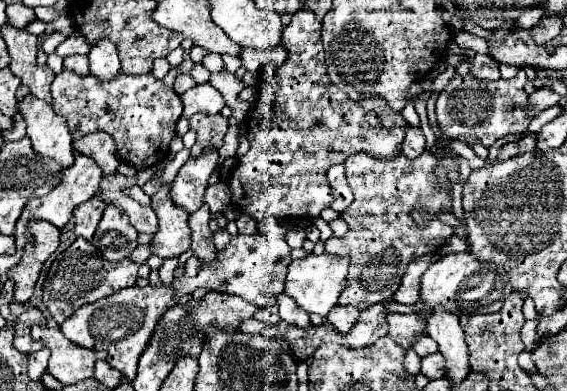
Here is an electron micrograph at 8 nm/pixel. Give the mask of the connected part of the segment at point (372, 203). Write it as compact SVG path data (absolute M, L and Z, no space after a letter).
M425 151L415 159L403 153L393 159L377 159L369 153L353 153L345 161L347 181L355 201L341 213L349 231L345 237L325 241L325 251L331 255L349 255L349 273L339 303L367 309L373 303L389 299L405 267L419 255L435 253L453 235L453 229L441 221L441 213L451 209L451 181L437 187L437 159Z

